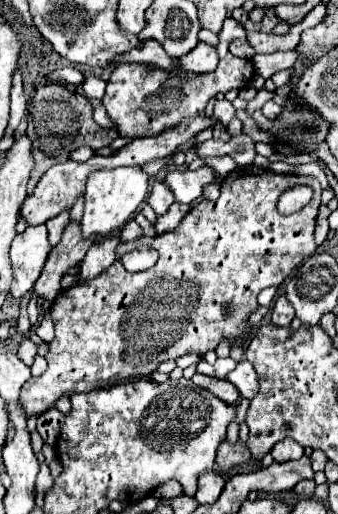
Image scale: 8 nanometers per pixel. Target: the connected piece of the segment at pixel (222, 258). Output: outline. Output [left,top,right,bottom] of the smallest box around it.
[20,165,322,419]

